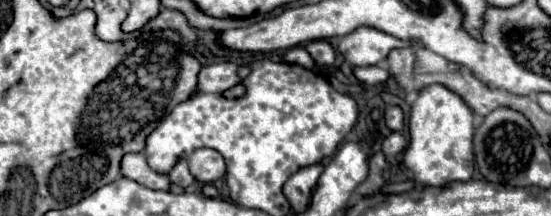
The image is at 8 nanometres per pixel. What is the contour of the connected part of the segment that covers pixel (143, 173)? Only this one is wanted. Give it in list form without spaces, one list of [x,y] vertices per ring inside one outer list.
[[[144,153],[126,155],[122,159],[122,175],[136,181],[136,183],[140,183],[140,185],[144,185],[144,187],[150,187],[150,189],[160,189],[160,191],[170,189],[168,175],[150,169]]]

